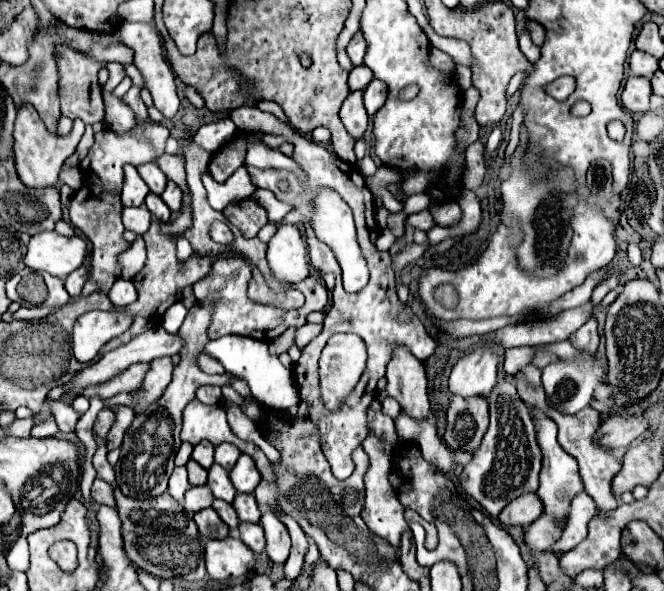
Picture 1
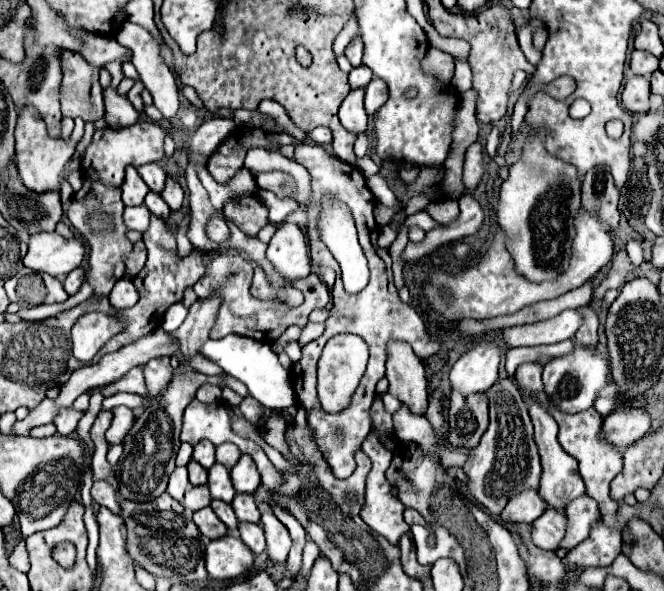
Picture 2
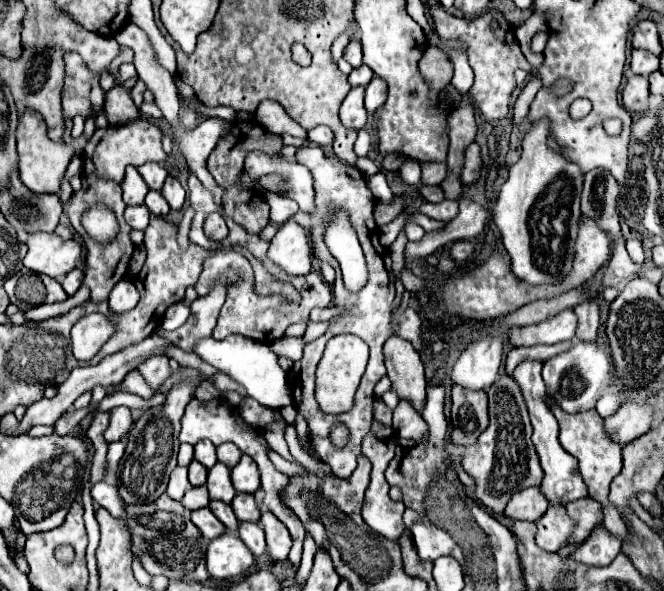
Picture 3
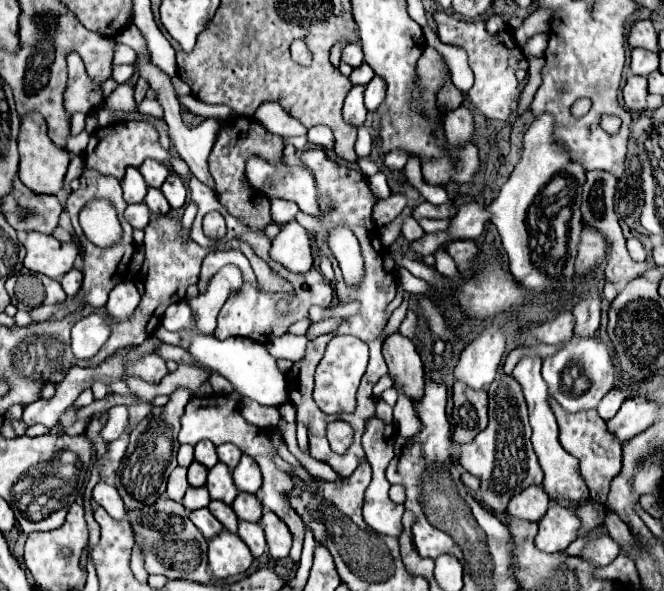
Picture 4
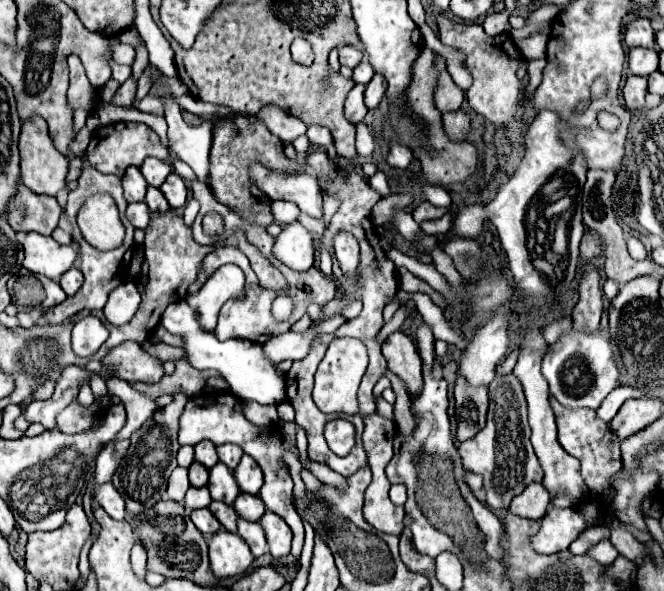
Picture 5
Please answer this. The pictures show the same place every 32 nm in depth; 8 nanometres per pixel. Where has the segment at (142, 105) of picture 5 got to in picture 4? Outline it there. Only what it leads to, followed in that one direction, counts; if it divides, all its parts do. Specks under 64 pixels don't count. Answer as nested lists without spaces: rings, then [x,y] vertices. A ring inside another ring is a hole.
[[[144,100],[138,106],[138,112],[146,114],[146,116],[152,116],[152,118],[160,118],[162,116],[162,108],[160,108],[160,104],[156,100]]]

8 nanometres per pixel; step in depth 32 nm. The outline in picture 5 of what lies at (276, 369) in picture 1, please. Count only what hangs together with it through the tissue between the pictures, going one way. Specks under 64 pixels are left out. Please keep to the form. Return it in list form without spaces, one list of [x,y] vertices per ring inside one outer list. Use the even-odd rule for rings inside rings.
[[[186,300],[174,302],[166,308],[162,314],[160,324],[172,332],[180,334],[184,340],[184,350],[188,354],[188,362],[198,370],[218,370],[230,384],[232,392],[240,400],[254,400],[258,404],[280,404],[286,400],[286,382],[284,376],[276,372],[276,366],[264,356],[264,350],[260,344],[252,344],[250,340],[226,340],[220,342],[212,332],[204,332],[198,326],[194,310],[186,304]]]

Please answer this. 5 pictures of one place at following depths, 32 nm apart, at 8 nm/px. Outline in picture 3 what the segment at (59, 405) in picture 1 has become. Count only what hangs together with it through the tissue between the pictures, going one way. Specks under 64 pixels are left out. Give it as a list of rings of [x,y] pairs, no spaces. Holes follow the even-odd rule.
[[[90,406],[64,413],[55,423],[55,433],[60,436],[68,435],[88,414]]]

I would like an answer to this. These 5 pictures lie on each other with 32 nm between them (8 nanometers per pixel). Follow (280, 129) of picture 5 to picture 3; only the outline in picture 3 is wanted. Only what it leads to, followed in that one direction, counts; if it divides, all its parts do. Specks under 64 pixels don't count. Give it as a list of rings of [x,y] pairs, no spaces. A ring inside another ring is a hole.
[[[264,100],[260,102],[256,116],[260,118],[260,122],[270,128],[276,130],[278,134],[292,134],[292,136],[300,136],[302,126],[298,126],[296,122],[292,122],[292,118],[282,110],[280,104],[272,102],[272,100]]]

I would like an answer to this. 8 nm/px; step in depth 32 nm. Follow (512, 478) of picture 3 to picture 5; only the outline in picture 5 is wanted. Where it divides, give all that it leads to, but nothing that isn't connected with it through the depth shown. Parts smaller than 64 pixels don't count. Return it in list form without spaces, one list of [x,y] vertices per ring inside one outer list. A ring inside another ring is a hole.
[[[498,374],[492,380],[488,422],[484,430],[480,430],[472,440],[462,442],[458,452],[464,468],[484,478],[486,504],[492,510],[508,508],[512,498],[520,494],[528,484],[542,482],[542,468],[530,444],[526,398],[522,392],[522,384],[516,380],[514,374],[506,374],[506,376]]]

